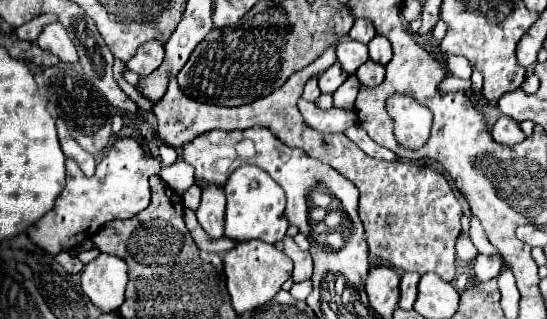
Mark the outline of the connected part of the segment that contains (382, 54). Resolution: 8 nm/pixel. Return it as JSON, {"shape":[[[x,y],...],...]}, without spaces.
{"shape":[[[375,36],[373,42],[367,44],[369,46],[369,56],[373,62],[379,62],[379,64],[389,64],[391,60],[391,44],[385,36]]]}

